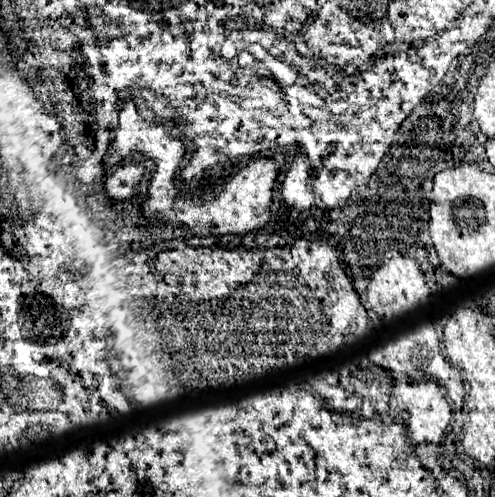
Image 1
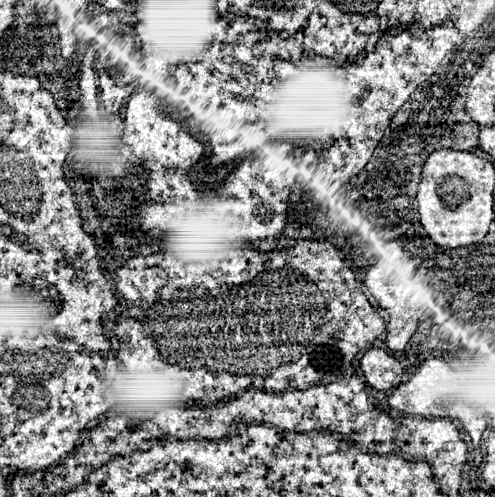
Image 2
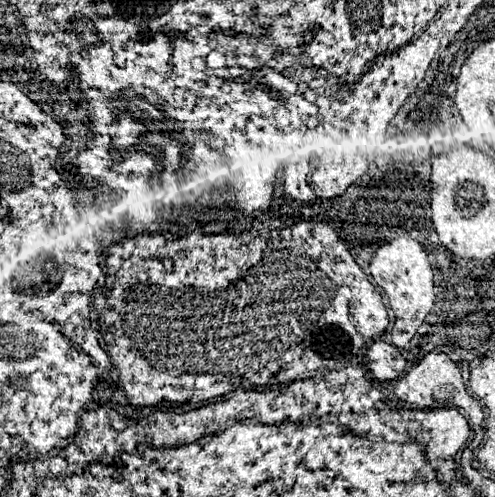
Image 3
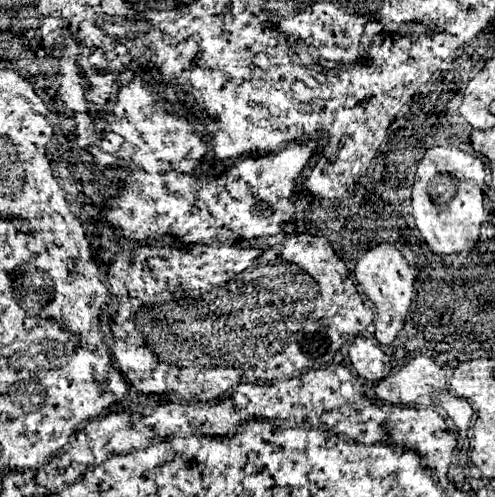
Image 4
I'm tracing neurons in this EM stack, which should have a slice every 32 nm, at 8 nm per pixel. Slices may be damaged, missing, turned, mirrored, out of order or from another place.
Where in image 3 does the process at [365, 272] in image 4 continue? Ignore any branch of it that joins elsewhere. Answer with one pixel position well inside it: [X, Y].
[403, 273]

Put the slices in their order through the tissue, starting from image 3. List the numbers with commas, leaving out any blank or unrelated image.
3, 1, 2, 4

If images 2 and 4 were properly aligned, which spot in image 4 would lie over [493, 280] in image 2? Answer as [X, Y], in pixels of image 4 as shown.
[490, 292]

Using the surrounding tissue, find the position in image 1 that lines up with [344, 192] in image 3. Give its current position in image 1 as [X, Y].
[345, 203]

